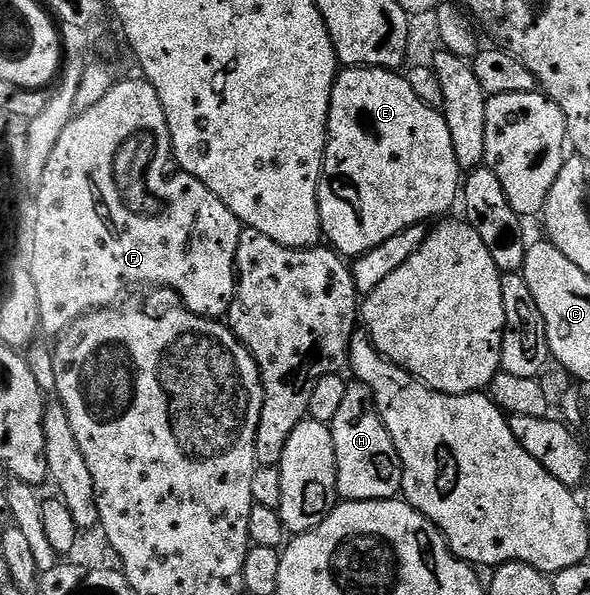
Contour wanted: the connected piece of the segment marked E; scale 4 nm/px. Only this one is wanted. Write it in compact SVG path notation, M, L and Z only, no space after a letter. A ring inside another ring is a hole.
M348 67L339 70L338 80L336 80L334 83L334 88L332 89L332 101L330 102L330 120L328 121L328 134L326 137L326 152L322 158L322 176L318 182L318 208L320 209L320 221L322 222L322 234L324 236L325 242L329 244L329 246L333 247L334 250L343 257L359 257L368 253L372 249L376 249L377 246L384 245L384 243L388 241L390 237L395 237L395 235L400 233L401 230L425 224L428 221L425 219L430 219L429 221L437 220L439 217L445 216L447 212L449 212L446 210L448 210L449 207L453 205L453 203L455 206L455 204L457 204L460 199L460 188L464 182L464 172L456 161L456 153L454 153L452 150L452 137L451 134L448 133L446 118L442 116L441 110L439 110L439 108L424 105L424 101L420 101L420 97L416 97L416 93L412 89L409 78L407 78L405 74L398 74L402 73L399 73L394 69L387 69L385 67Z

